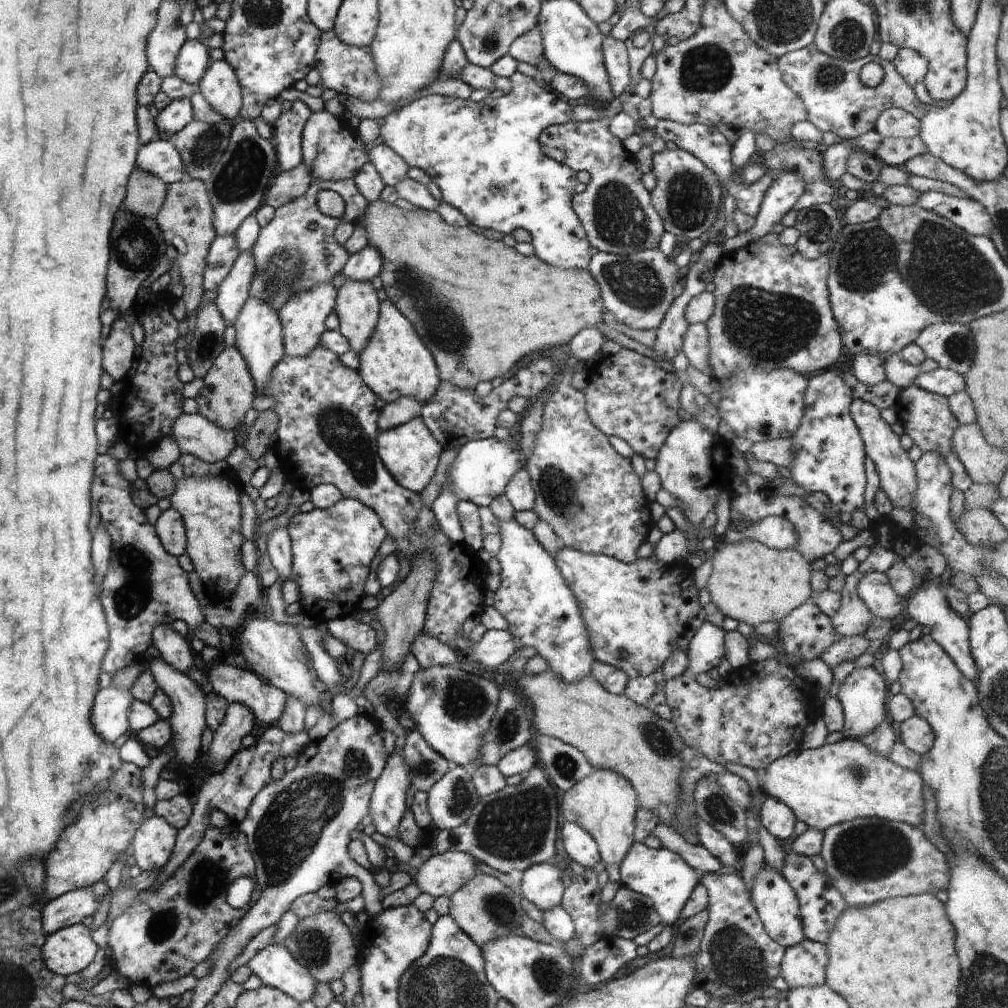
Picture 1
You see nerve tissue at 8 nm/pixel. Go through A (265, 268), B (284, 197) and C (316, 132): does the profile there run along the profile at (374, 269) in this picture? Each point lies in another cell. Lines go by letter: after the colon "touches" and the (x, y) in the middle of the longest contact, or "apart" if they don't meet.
A: touches (344, 264)
B: apart
C: apart

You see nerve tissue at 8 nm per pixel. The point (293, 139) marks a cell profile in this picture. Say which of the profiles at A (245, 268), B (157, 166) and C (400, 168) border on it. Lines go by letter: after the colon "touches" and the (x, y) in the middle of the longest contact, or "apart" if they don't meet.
A: apart
B: apart
C: apart

